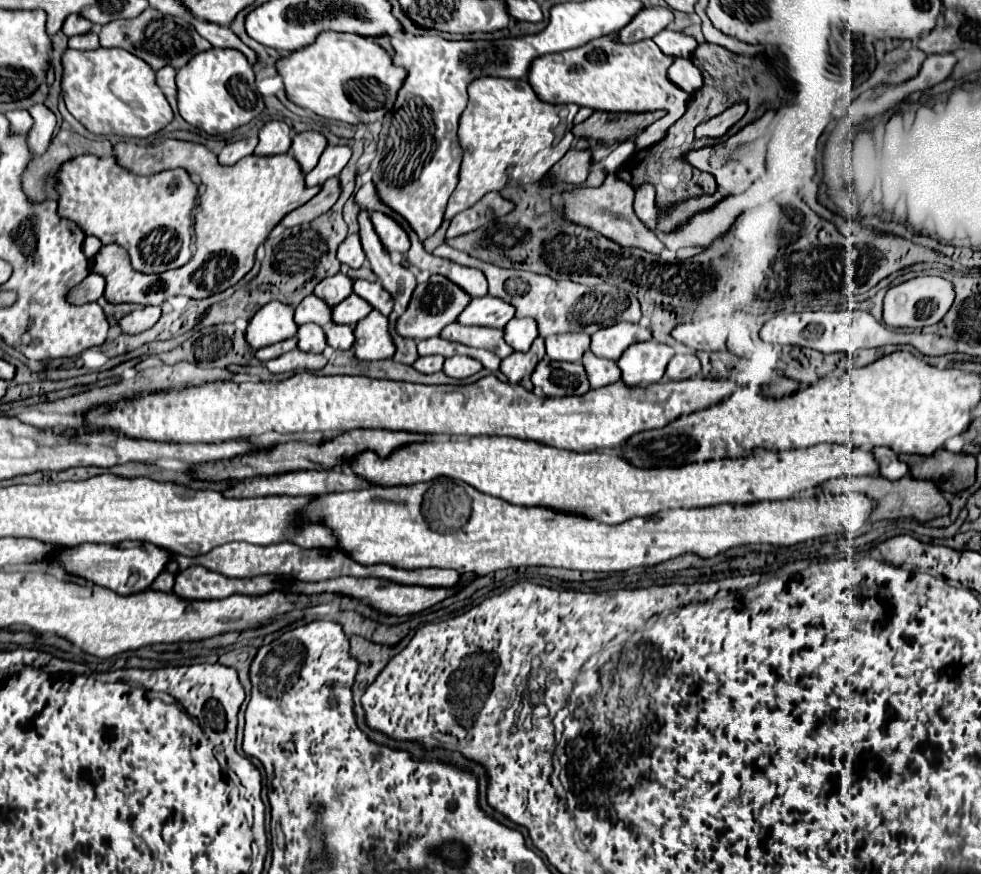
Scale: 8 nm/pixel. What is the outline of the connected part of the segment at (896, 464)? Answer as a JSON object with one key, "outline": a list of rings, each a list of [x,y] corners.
{"outline":[[[874,447],[872,455],[874,455],[876,463],[878,463],[878,475],[894,481],[894,479],[900,479],[900,477],[904,477],[908,473],[908,465],[898,461],[894,451],[890,451],[886,447]]]}

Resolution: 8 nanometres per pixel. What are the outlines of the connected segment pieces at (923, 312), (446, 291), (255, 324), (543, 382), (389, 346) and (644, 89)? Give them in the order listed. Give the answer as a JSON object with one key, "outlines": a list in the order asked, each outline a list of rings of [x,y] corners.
{"outlines":[[[[916,277],[890,287],[884,297],[884,323],[888,327],[926,327],[938,323],[954,301],[954,285],[942,277]]],[[[432,275],[426,283],[416,285],[406,311],[396,321],[396,333],[418,341],[436,337],[448,323],[456,321],[456,315],[460,315],[460,311],[464,311],[468,303],[470,303],[470,295],[464,295],[464,291],[460,291],[450,279]]],[[[272,301],[250,319],[246,329],[246,341],[256,351],[282,339],[294,337],[296,331],[298,325],[294,323],[294,307]]],[[[544,357],[532,373],[532,385],[548,397],[584,395],[590,391],[582,363],[550,361],[548,357]]],[[[372,309],[366,319],[360,319],[354,329],[354,357],[360,361],[390,359],[394,355],[394,343],[388,333],[388,319],[380,311]]],[[[608,35],[572,51],[552,53],[534,59],[528,71],[528,83],[542,101],[552,105],[576,103],[580,107],[608,113],[646,113],[666,109],[664,117],[635,138],[635,148],[641,151],[662,140],[668,128],[676,123],[687,109],[690,99],[688,93],[674,87],[674,83],[670,83],[666,77],[672,61],[674,59],[664,55],[652,39],[644,39],[644,43],[622,45],[616,43],[612,35]]]]}

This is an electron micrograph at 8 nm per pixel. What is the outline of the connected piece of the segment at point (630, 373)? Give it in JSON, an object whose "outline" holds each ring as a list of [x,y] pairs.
{"outline":[[[654,339],[634,343],[624,351],[624,355],[618,359],[618,367],[622,371],[622,381],[628,387],[636,387],[642,381],[644,383],[658,383],[664,375],[664,369],[668,361],[672,359],[674,349],[658,343]]]}

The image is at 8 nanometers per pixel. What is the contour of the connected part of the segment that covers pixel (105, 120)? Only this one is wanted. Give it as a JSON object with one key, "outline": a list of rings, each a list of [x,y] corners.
{"outline":[[[120,49],[72,51],[62,57],[62,97],[68,111],[94,135],[148,137],[172,121],[172,109],[156,85],[156,73],[136,55]]]}

